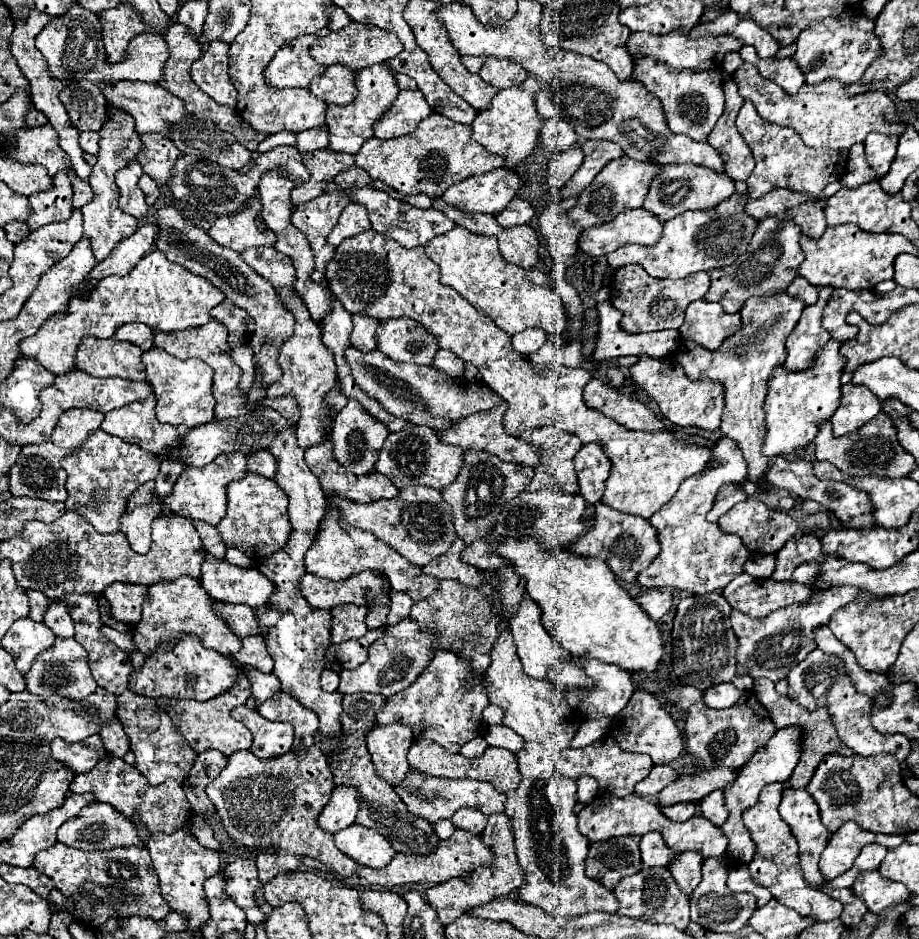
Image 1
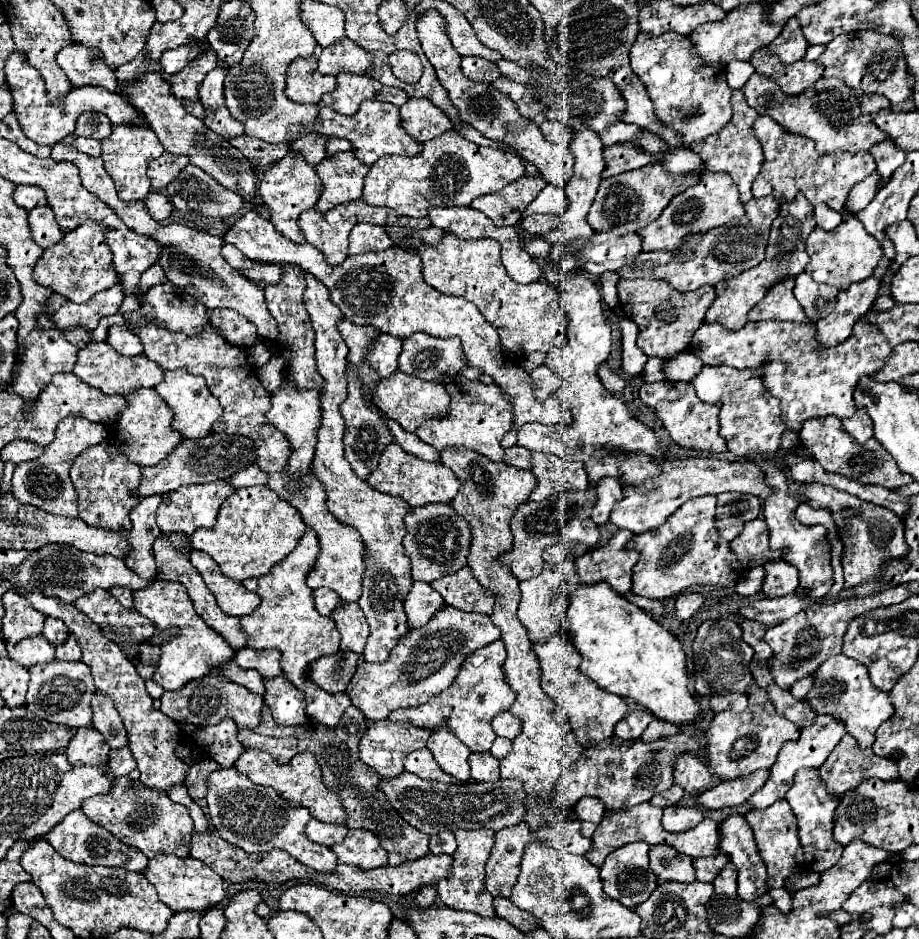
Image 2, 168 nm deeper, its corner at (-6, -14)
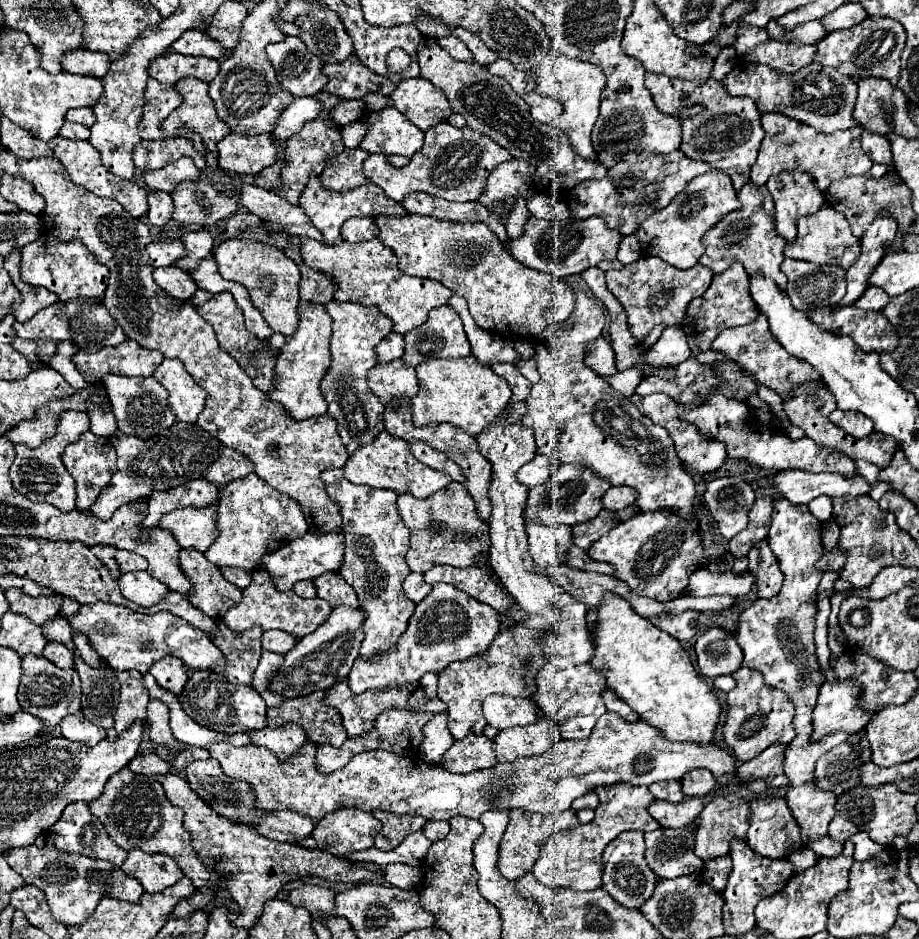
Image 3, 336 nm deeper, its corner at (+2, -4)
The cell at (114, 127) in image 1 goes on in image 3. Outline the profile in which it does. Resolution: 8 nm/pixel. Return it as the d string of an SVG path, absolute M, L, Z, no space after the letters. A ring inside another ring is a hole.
M40 236L40 240L34 240L32 244L26 244L22 248L22 268L20 276L24 282L34 286L44 286L50 292L56 292L60 300L70 300L76 296L104 296L106 284L108 284L108 268L92 256L80 240L56 240L54 236Z

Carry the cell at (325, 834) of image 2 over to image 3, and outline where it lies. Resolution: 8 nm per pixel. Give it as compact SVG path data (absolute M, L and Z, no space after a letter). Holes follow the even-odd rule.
M282 810L282 812L268 814L256 826L256 832L260 832L262 836L266 836L270 840L298 844L312 834L314 826L316 826L316 822L312 818L300 816L298 812L292 812L292 810Z

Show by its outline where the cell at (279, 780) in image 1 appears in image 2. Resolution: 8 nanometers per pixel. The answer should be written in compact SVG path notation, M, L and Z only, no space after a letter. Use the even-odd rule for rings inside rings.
M222 768L208 774L206 784L208 784L206 802L210 810L210 820L224 840L240 846L246 852L268 852L274 848L286 850L296 860L318 872L336 868L338 864L336 854L330 854L330 848L308 842L304 826L310 822L312 816L308 816L304 808L288 806L288 802L282 802L276 790L252 784L242 774L236 774L234 768Z

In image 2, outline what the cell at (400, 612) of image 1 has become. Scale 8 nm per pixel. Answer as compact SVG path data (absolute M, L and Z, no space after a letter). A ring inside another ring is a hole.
M414 582L404 602L404 610L408 614L408 626L410 628L424 626L440 610L440 604L442 604L440 594L428 582Z

